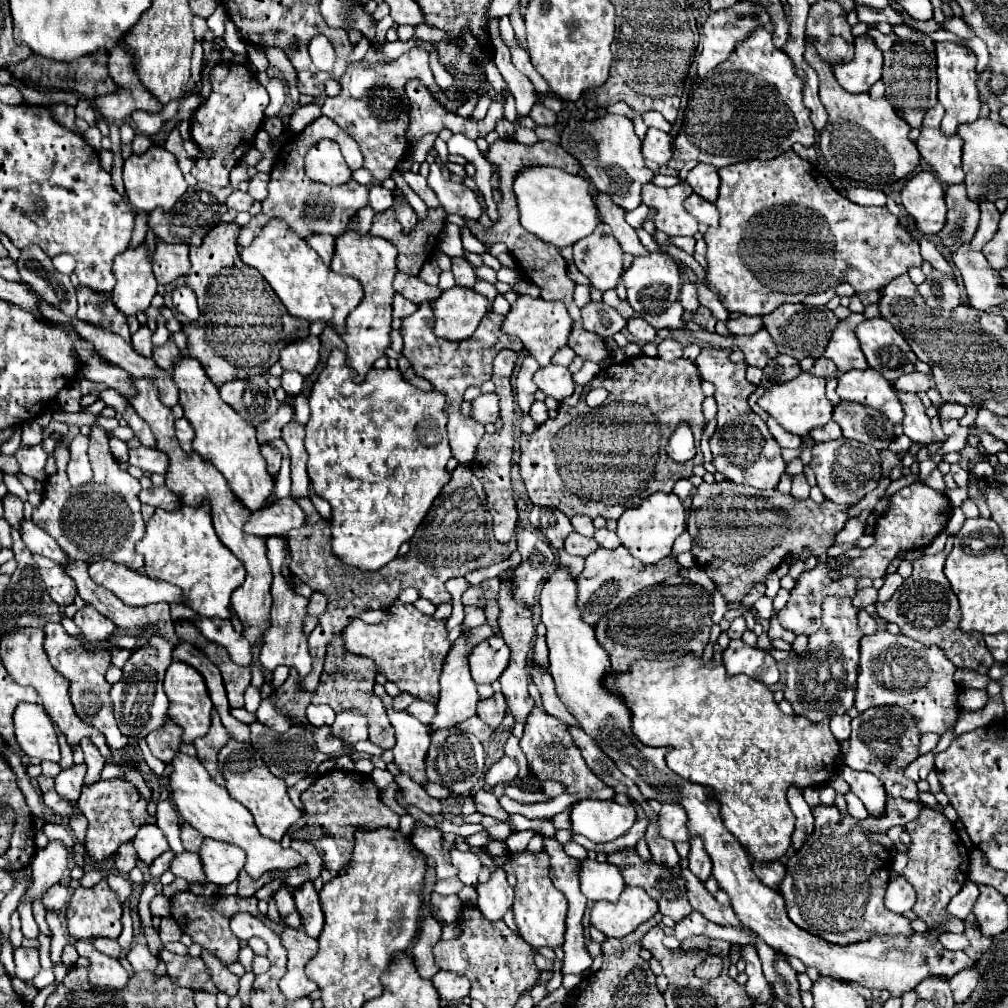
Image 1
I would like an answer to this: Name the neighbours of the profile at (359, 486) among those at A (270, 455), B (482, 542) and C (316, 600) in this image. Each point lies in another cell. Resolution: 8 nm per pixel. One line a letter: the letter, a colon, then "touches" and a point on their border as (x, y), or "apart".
A: apart
B: touches (347, 563)
C: apart

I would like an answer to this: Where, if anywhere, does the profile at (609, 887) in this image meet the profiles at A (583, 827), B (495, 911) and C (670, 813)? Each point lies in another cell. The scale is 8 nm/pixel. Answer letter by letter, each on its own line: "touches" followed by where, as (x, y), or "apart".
A: apart
B: apart
C: apart

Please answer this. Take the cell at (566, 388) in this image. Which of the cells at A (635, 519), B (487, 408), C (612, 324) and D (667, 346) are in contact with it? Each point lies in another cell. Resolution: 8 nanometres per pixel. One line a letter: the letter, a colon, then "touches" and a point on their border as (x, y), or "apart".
A: apart
B: apart
C: apart
D: apart

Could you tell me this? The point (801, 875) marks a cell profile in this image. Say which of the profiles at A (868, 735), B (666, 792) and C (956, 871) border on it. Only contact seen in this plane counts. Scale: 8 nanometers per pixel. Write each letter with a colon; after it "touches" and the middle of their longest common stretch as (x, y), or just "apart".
A: touches (903, 799)
B: touches (826, 939)
C: touches (915, 817)

